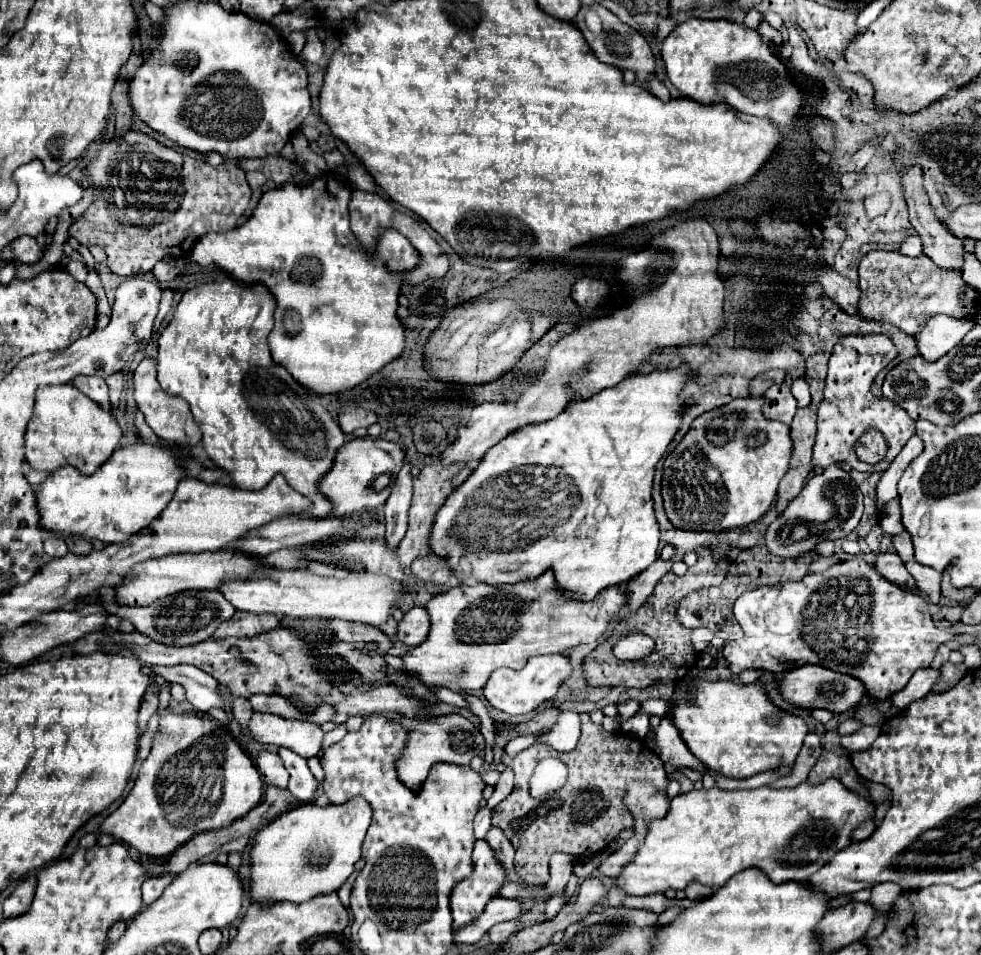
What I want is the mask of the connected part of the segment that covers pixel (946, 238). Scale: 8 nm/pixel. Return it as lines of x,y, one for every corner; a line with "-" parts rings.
916,166
916,168
906,168
900,176
900,184
904,188
904,196
906,196
906,202
908,202
908,210
910,210
910,224
914,226
914,230
920,234
922,238
922,252
932,258
932,262
938,266
938,268
948,268
948,270
958,270
962,272
964,270
964,246
962,242
952,236
942,222
938,222
938,218
934,216
934,210
932,206
928,204
928,196
922,188
922,170

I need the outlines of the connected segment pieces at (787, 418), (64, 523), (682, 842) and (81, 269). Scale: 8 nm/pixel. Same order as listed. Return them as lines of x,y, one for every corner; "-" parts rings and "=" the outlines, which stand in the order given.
774,384
764,394
762,412
768,416
768,420
780,420
784,424
790,424
796,414
796,398
790,392
790,386
786,384
=
138,442
126,448
118,448
110,460
106,460
94,474
84,476
72,466
64,466
52,474
46,476
44,482
40,482
34,490
36,508
40,514
40,528
48,532
56,532
62,536
80,536
84,540
102,540
106,544
124,542
130,534
136,534
150,526
154,518
160,516
160,512
166,508
166,504
172,500
174,490
178,486
178,480
184,478
184,470
178,464
178,458
174,454
174,446
162,448
152,446
146,442
=
826,780
818,786
802,782
796,788
784,790
772,790
768,786
732,792
724,792
716,786
712,790
692,790
688,794
676,796
664,818
650,820
642,846
620,870
616,882
618,888
622,888
628,896
666,894
670,888
678,892
684,890
690,882
720,888
734,874
746,868
760,868
774,884
804,882
816,870
820,870
822,864
830,860
830,856
850,844
850,832
864,820
872,818
872,812
874,806
866,798
844,788
840,780
=
69,259
69,261
65,260
62,261
60,264
65,265
60,267
71,273
71,275
79,282
83,282
83,280
86,280
88,269
84,262

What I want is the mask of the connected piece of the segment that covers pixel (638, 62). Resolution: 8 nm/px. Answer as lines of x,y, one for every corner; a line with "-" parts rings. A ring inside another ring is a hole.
600,4
584,6
584,8
578,12
578,16
576,16
576,28
584,34
586,42
590,44
592,52
596,54
596,58
598,58
600,62
610,64
610,66
616,66
616,68
622,70
622,72
624,72
624,70
632,70
632,72
636,74
636,82
646,88
648,80
650,80
650,78
654,76
654,72
656,72
656,64
654,64
654,56
652,56
650,44
646,42
646,38
644,38
642,34
638,34
638,32
632,30
630,26
622,24
610,10
606,10
606,8
600,6
-
588,10
594,10
594,12
600,16
600,20
602,20
602,34
600,34
600,36
594,36
594,34
586,28
586,24
584,24
584,16
586,16

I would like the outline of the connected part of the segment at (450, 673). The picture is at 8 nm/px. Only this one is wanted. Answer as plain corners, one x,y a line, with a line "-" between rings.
544,572
538,580
524,580
518,584
474,584
474,586
456,586
446,590
444,594
436,594
424,608
430,616
430,634
428,638
406,652
402,656
402,672
410,676
418,676
418,680
428,688
450,688
454,692
472,692
484,688
488,676
496,668
512,668
520,670
528,662
528,658
536,654
562,654
574,650
582,642
600,640
606,632
608,622
616,616
626,604
626,594
612,586
600,592
592,602
574,602
564,600
556,588
556,580
552,572

